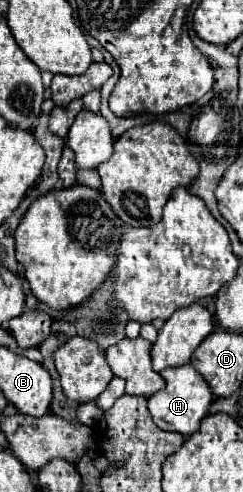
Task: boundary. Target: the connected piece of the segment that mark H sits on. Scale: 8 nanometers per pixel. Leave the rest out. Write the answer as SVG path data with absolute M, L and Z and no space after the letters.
M191 364L165 368L161 376L165 378L167 386L149 398L149 412L153 416L153 422L163 430L173 430L183 436L195 434L199 430L199 422L203 420L203 416L207 416L207 410L213 402L213 392L209 390L209 384L205 384L205 378L201 378L201 374L197 374Z

